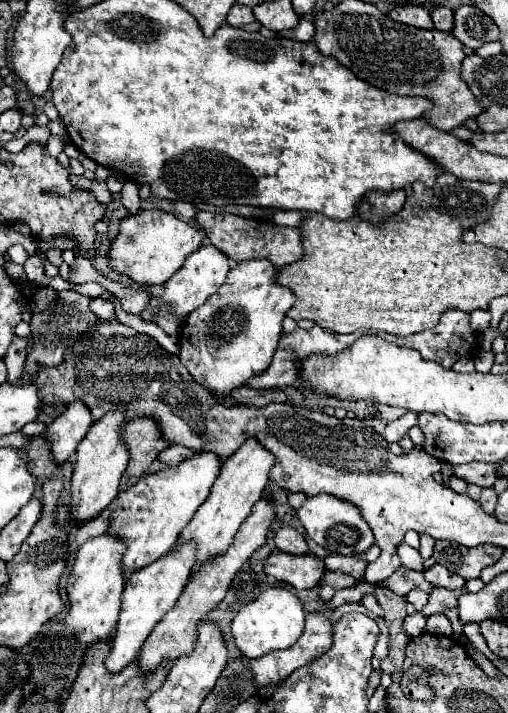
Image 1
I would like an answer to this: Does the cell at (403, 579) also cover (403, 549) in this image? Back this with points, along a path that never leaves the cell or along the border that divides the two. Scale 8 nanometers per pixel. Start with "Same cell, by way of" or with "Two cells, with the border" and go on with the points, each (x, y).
Two cells, with the border (402, 564), (405, 567), (417, 571), (424, 570)

